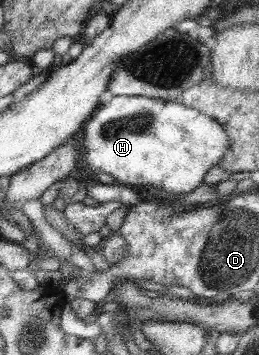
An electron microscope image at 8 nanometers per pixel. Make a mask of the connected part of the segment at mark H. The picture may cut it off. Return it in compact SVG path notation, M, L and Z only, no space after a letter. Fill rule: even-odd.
M116 95L100 103L85 123L80 144L82 157L95 174L106 173L115 179L114 183L129 187L139 184L152 185L170 193L174 198L196 189L206 171L221 161L229 146L228 136L218 122L174 100Z

